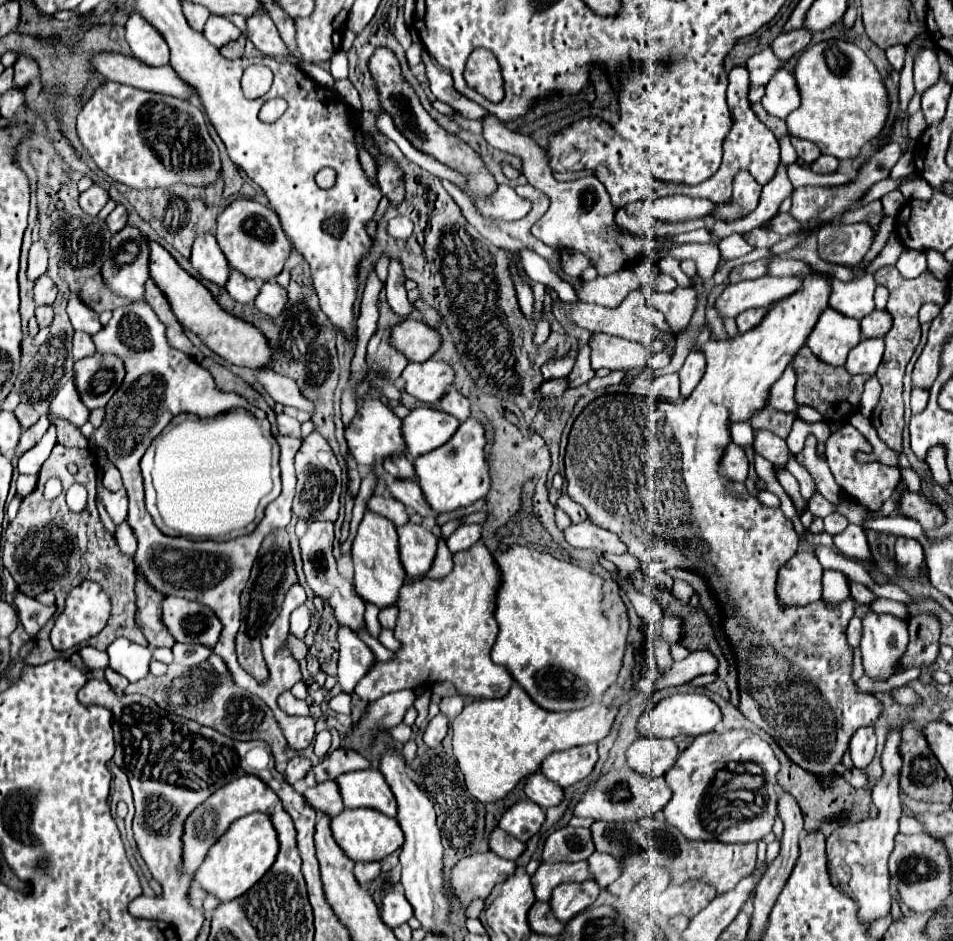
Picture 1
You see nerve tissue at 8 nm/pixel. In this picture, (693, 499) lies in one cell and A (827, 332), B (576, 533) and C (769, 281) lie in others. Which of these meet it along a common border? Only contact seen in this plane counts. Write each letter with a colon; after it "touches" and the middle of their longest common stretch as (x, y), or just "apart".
A: touches (814, 324)
B: touches (610, 531)
C: touches (791, 295)

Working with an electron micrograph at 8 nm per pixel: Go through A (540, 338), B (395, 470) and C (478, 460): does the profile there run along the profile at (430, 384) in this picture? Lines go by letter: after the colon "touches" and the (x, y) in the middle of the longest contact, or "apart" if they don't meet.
A: apart
B: apart
C: apart

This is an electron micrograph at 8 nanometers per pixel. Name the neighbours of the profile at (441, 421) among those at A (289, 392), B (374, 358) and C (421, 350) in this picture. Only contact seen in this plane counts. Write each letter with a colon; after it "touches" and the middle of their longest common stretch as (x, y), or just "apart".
A: apart
B: apart
C: apart

